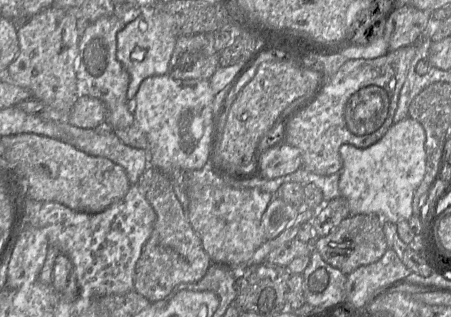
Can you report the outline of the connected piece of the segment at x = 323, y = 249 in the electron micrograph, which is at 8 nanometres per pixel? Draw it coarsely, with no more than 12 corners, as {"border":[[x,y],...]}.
{"border":[[350,215],[312,247],[348,275],[388,249],[383,220]]}

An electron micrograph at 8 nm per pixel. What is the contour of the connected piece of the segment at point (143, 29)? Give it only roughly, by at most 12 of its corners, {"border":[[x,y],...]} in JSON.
{"border":[[155,3],[117,33],[116,57],[141,82],[168,73],[177,36]]}

